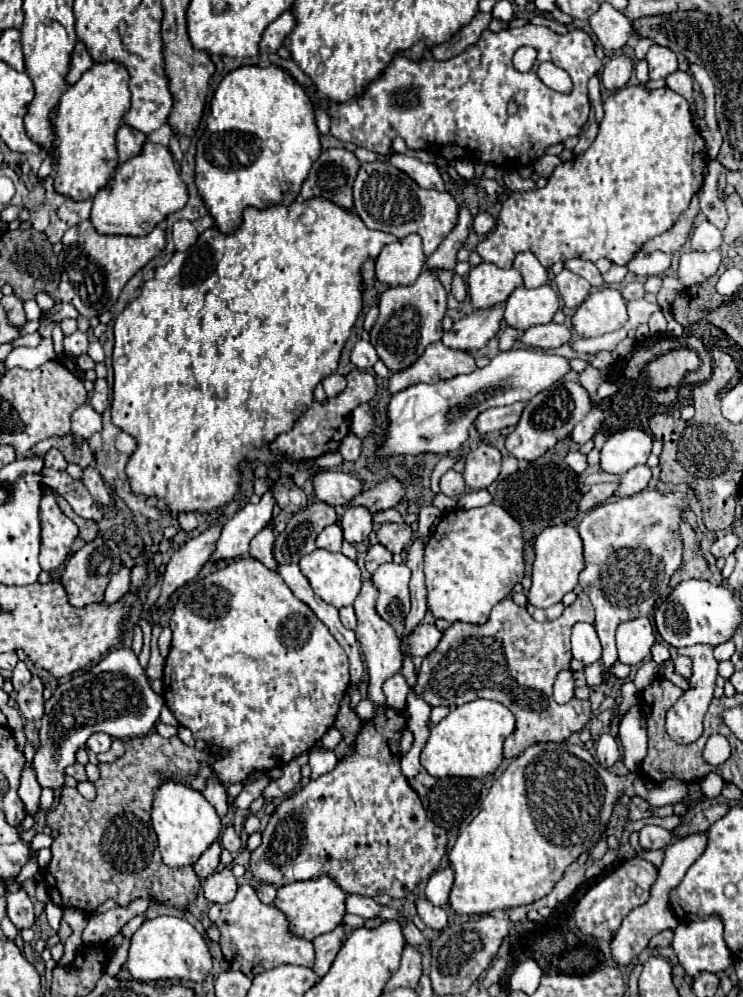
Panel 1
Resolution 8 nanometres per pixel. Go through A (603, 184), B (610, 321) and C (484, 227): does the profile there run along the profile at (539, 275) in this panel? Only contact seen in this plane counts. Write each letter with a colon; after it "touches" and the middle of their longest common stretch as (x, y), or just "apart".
A: touches (534, 256)
B: apart
C: apart

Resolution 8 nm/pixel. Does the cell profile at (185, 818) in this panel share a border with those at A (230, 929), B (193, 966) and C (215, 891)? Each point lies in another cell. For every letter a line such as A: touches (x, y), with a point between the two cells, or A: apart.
A: apart
B: apart
C: apart

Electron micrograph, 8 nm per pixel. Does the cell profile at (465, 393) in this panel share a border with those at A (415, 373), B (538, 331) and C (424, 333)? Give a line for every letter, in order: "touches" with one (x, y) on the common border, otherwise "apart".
A: touches (436, 381)
B: touches (535, 348)
C: apart

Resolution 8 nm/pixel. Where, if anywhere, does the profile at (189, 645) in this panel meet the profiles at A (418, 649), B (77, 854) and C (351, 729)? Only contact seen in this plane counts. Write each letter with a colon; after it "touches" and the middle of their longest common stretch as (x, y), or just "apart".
A: apart
B: touches (212, 765)
C: touches (338, 709)

